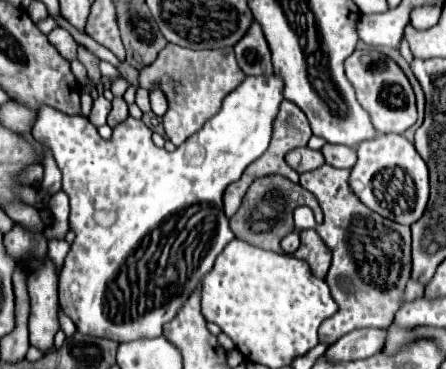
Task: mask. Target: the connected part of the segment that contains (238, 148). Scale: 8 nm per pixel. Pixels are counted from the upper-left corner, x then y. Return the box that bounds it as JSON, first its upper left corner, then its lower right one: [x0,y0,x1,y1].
[32,76,282,342]

